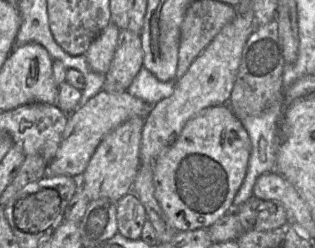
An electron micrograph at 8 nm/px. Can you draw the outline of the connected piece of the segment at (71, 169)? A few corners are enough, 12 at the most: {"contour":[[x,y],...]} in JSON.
{"contour":[[102,90],[68,115],[45,176],[80,178],[103,137],[151,105]]}

